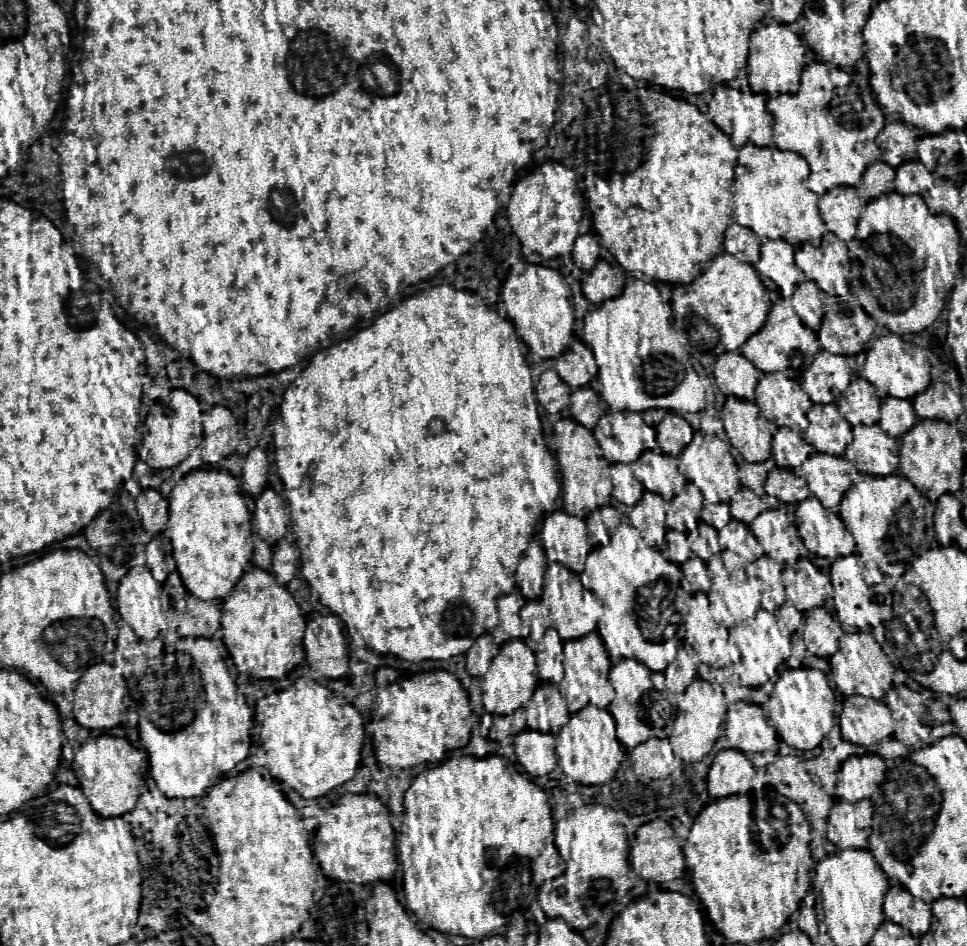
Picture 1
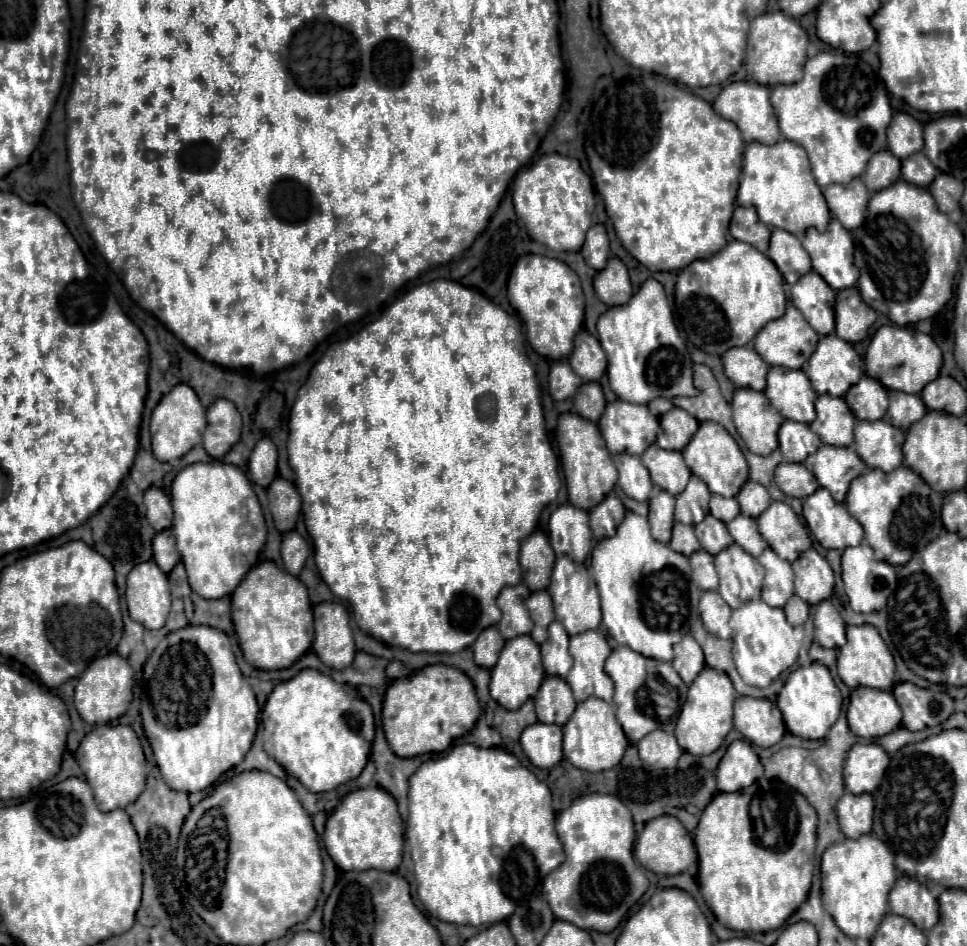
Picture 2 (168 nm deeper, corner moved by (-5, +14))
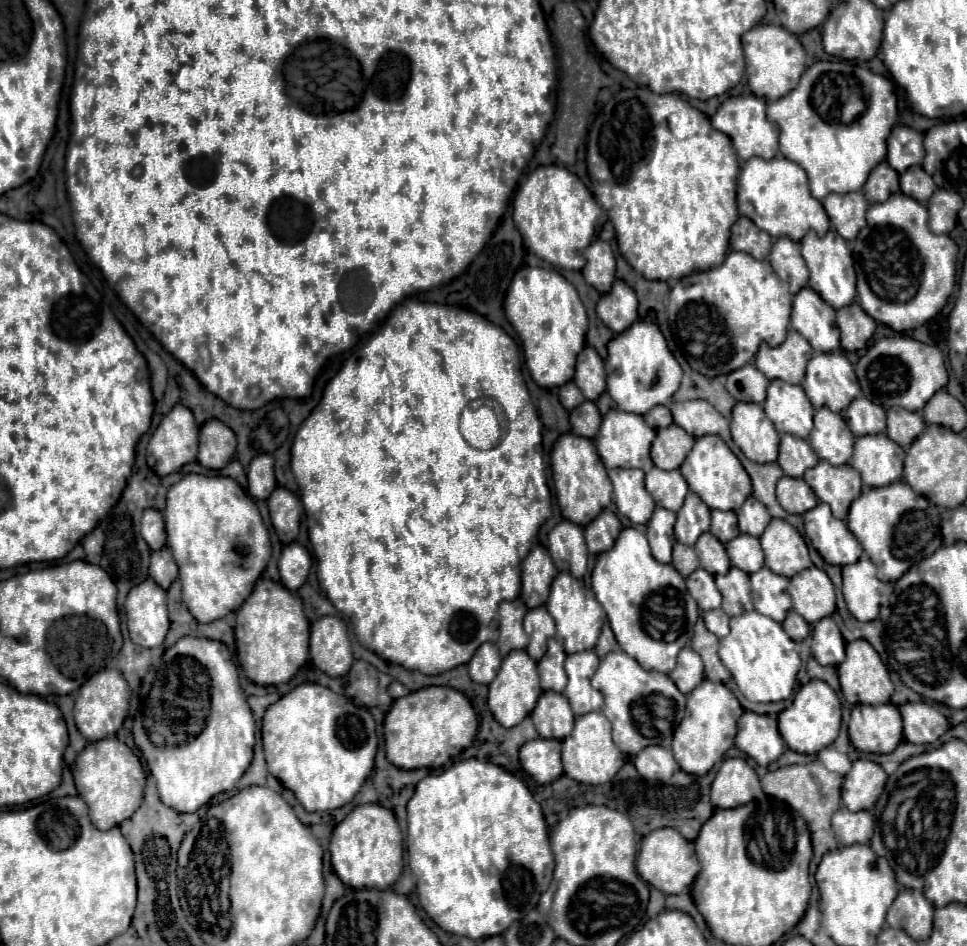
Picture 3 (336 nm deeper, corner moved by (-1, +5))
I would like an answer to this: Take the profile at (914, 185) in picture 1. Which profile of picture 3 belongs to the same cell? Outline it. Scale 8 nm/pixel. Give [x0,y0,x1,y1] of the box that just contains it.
[900,166,936,204]

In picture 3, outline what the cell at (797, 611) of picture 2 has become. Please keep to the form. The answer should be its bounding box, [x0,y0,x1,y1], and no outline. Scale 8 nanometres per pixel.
[782,610,810,642]

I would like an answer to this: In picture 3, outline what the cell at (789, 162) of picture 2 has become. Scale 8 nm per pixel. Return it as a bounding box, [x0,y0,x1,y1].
[738,156,830,242]

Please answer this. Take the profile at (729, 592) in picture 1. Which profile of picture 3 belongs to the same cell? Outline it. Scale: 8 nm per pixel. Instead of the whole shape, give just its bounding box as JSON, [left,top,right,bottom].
[716,568,754,616]

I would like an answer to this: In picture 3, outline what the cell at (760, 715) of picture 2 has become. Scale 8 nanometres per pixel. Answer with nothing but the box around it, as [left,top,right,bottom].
[734,712,786,766]

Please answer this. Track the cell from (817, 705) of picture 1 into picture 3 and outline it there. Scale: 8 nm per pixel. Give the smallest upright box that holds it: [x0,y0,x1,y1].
[778,680,840,754]

